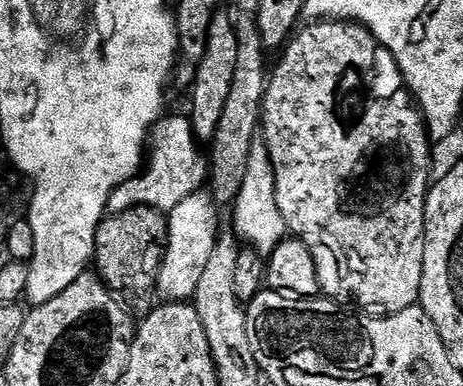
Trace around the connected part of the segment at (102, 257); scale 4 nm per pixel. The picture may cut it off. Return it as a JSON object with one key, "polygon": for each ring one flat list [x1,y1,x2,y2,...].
{"polygon":[[139,206,104,217,97,228,94,269,108,290,139,316,150,314,157,305,159,270,167,251,167,219,159,209]]}

